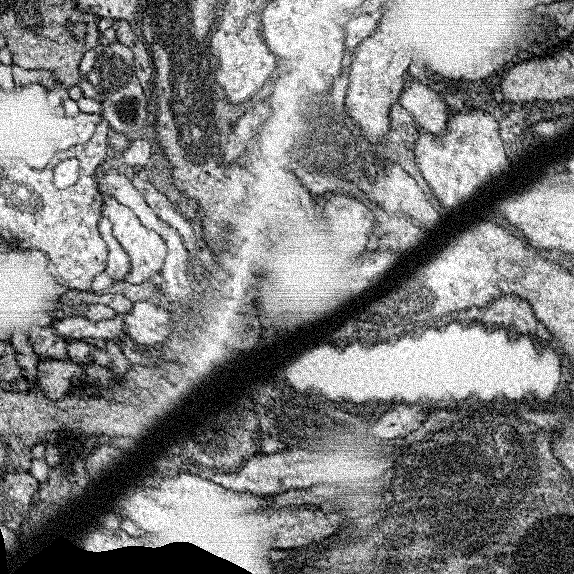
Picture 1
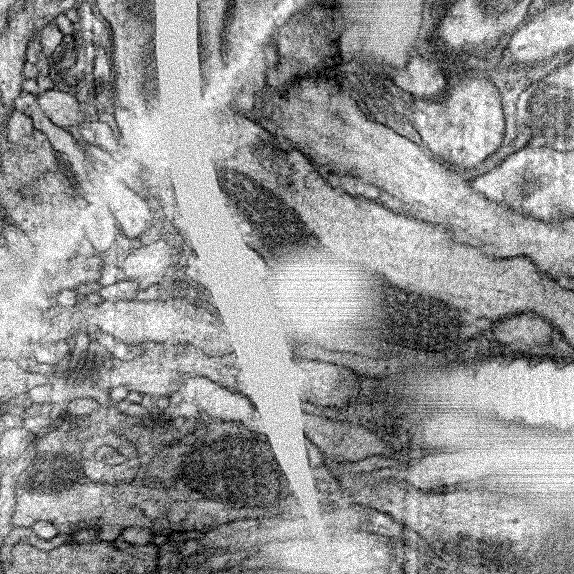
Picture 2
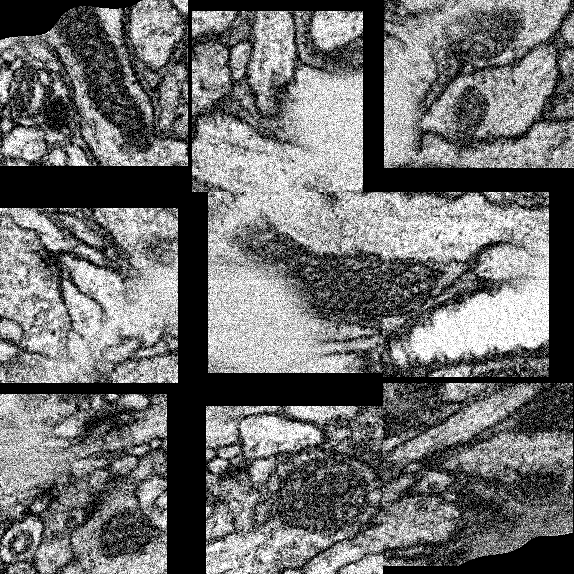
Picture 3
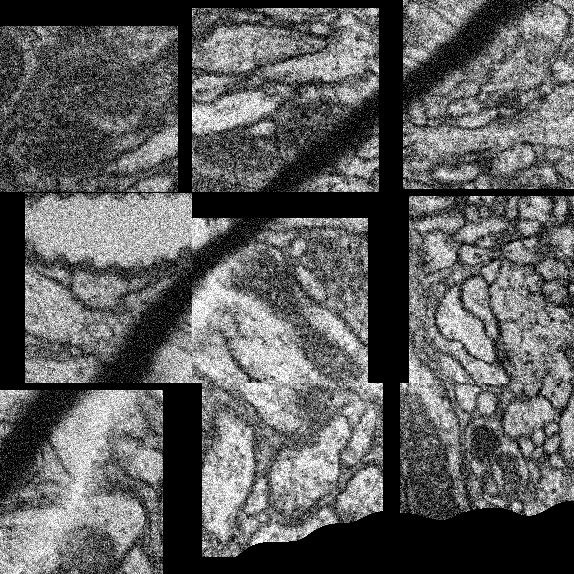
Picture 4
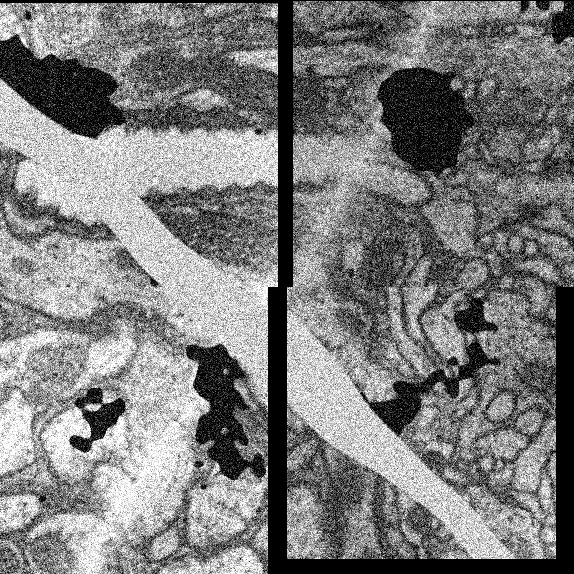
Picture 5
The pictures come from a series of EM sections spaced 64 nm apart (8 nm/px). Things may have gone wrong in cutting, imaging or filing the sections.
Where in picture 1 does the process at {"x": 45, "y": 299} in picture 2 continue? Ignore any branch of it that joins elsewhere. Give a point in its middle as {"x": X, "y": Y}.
{"x": 46, "y": 341}

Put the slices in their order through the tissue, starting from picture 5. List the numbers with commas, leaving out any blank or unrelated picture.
5, 1, 4, 3, 2

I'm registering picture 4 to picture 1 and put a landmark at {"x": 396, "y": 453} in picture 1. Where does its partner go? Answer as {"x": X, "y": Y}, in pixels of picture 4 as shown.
{"x": 149, "y": 156}

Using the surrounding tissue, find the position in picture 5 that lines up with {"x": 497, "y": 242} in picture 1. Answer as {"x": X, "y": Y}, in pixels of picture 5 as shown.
{"x": 23, "y": 291}

